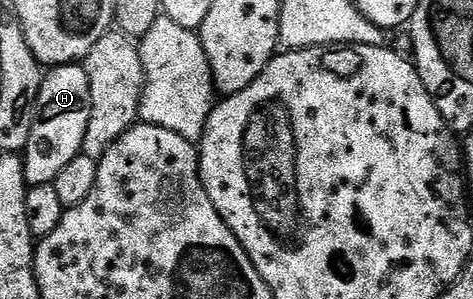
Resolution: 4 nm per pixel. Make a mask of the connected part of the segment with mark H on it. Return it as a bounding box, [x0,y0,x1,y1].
[22,65,91,187]

